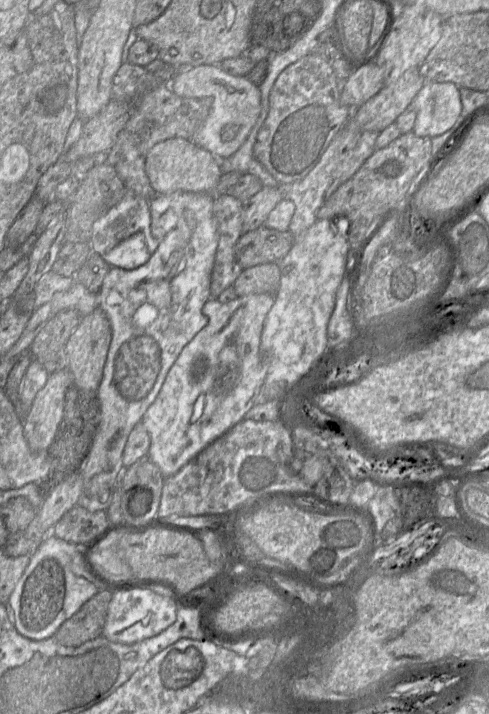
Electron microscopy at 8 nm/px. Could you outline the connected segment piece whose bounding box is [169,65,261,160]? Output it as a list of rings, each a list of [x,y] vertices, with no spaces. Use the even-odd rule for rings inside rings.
[[[201,65],[179,70],[169,83],[172,91],[184,98],[211,98],[212,106],[203,125],[191,140],[215,155],[219,160],[234,154],[245,142],[261,111],[261,92],[245,76],[226,73],[219,65]],[[228,124],[237,126],[236,136],[230,141],[221,139],[221,130]]]

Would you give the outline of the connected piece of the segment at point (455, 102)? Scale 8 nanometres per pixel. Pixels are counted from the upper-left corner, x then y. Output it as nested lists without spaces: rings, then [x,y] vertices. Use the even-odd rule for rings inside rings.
[[[425,82],[409,105],[416,112],[412,132],[418,137],[436,137],[451,129],[462,111],[459,87],[452,82]]]

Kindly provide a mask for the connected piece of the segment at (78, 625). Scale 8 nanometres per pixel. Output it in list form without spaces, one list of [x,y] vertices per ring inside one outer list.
[[[99,590],[59,627],[55,638],[64,646],[77,647],[101,636],[113,592]]]

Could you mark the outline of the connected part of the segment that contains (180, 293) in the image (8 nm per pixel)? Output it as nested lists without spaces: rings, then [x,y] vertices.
[[[173,192],[170,194],[157,194],[154,198],[148,201],[151,213],[151,234],[158,242],[156,251],[151,258],[142,266],[133,270],[124,270],[120,268],[110,268],[105,276],[101,289],[97,294],[98,308],[100,308],[107,316],[111,325],[111,342],[108,349],[107,359],[104,365],[103,377],[97,390],[97,397],[100,403],[100,422],[98,431],[92,443],[92,447],[87,456],[86,462],[82,468],[81,475],[83,478],[83,488],[80,495],[79,503],[81,507],[91,511],[106,511],[111,503],[114,493],[114,486],[118,477],[121,477],[123,470],[123,451],[127,439],[136,424],[142,421],[142,418],[157,398],[165,378],[179,357],[182,349],[202,330],[208,323],[206,316],[202,314],[204,304],[211,298],[210,282],[211,273],[214,266],[216,249],[218,244],[217,220],[213,214],[213,197],[209,193],[195,192]]]

